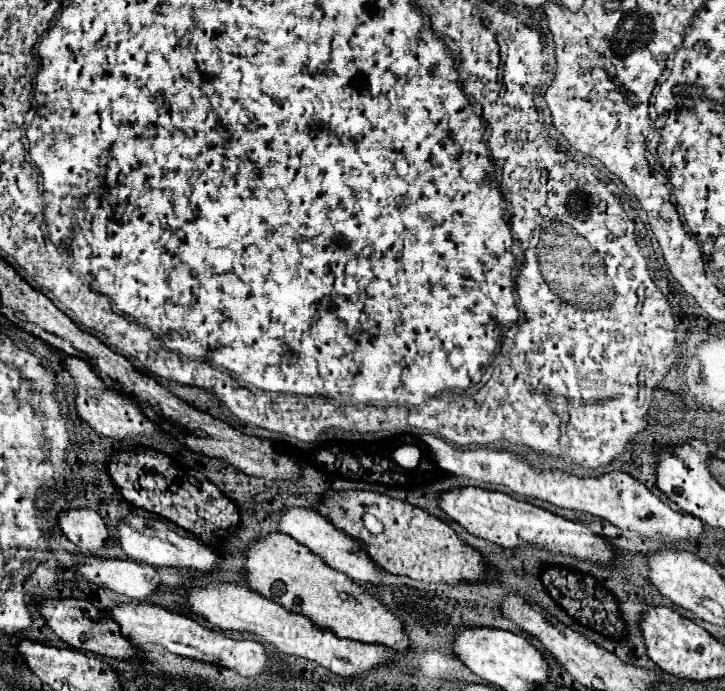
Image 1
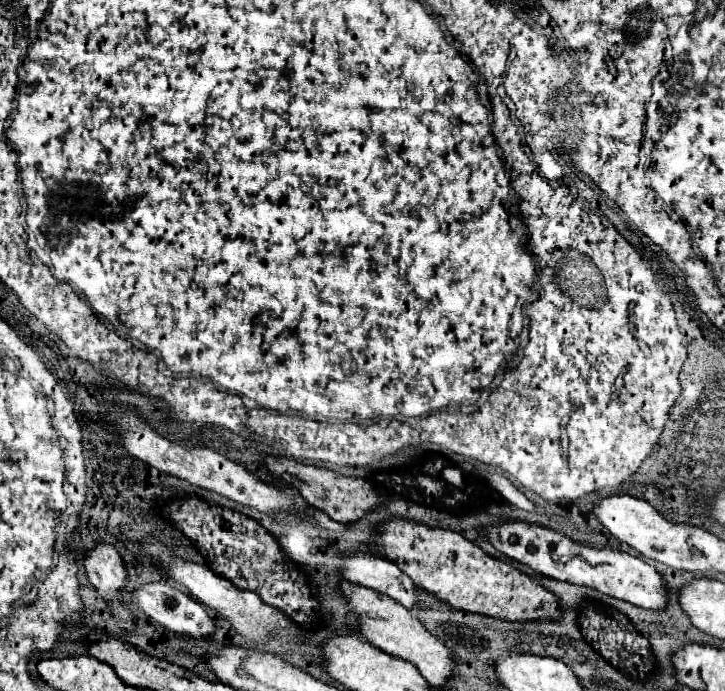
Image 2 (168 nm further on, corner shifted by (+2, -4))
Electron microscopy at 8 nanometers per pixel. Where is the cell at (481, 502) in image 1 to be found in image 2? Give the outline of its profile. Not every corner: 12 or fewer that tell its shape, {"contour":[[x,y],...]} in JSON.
{"contour":[[526,522],[486,528],[494,548],[540,576],[644,610],[668,606],[642,558],[590,548]]}

